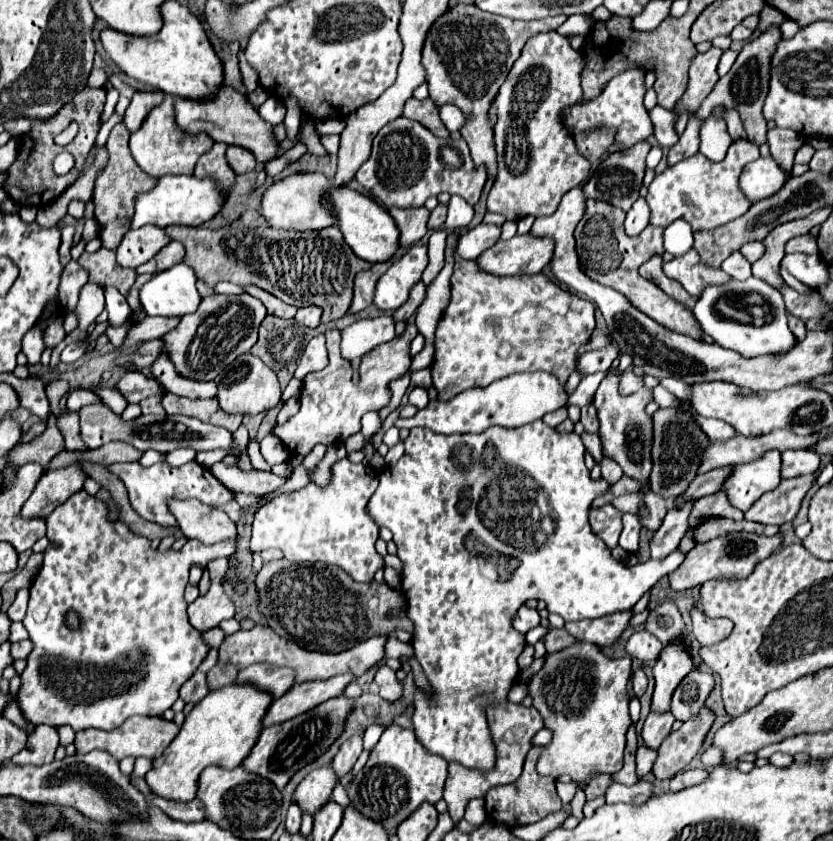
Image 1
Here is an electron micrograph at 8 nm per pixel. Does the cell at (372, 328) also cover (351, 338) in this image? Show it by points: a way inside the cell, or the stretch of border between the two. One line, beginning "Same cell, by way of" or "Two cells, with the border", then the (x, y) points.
Same cell, by way of (361, 332)

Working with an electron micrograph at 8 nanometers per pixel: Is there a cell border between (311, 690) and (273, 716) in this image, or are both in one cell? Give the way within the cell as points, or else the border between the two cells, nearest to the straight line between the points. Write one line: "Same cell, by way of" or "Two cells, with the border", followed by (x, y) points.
Same cell, by way of (294, 708)

